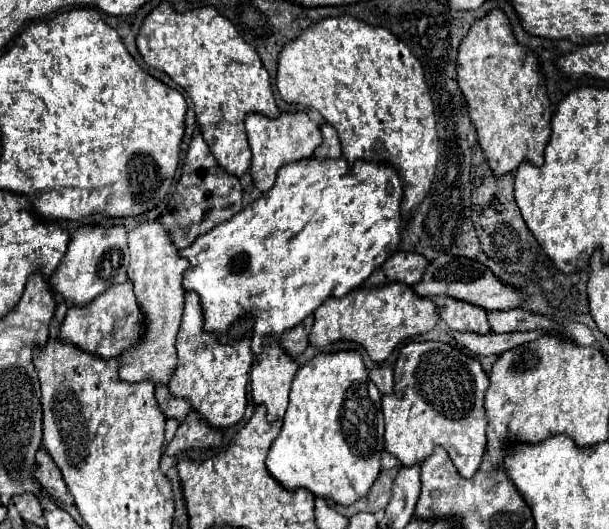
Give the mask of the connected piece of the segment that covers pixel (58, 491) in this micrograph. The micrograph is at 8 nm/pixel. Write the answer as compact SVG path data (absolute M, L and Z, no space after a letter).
M40 447L38 453L36 453L36 473L34 473L34 477L54 497L58 497L62 501L68 501L70 499L68 489L64 487L64 479L60 475L60 469L56 467L56 463L52 461L52 457L46 453L44 447Z

